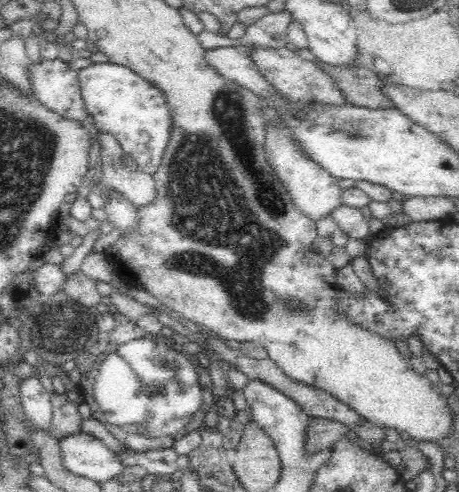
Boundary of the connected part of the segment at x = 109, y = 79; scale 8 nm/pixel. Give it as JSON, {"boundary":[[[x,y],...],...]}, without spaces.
{"boundary":[[[112,62],[92,63],[78,71],[80,91],[84,102],[84,110],[93,117],[96,129],[103,129],[114,136],[122,147],[127,158],[131,158],[138,167],[138,172],[151,176],[161,167],[166,149],[173,134],[173,113],[167,103],[167,95],[161,87],[147,81],[129,67]]]}

